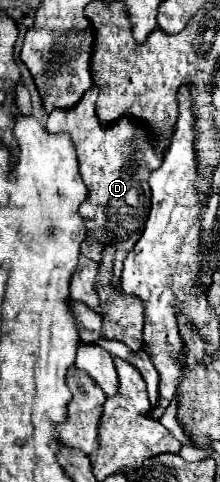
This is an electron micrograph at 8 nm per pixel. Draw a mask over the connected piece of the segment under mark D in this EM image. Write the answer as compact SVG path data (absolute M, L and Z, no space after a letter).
M92 86L84 96L68 110L56 108L50 112L46 130L48 132L68 132L78 152L78 164L82 180L90 192L90 198L80 206L80 214L88 228L88 236L82 242L82 254L92 260L100 260L108 244L116 246L114 278L120 278L122 262L130 248L136 244L146 216L150 210L150 174L162 164L164 152L156 152L156 136L150 132L148 124L134 120L130 116L120 116L112 124L102 124L96 114L98 86Z

